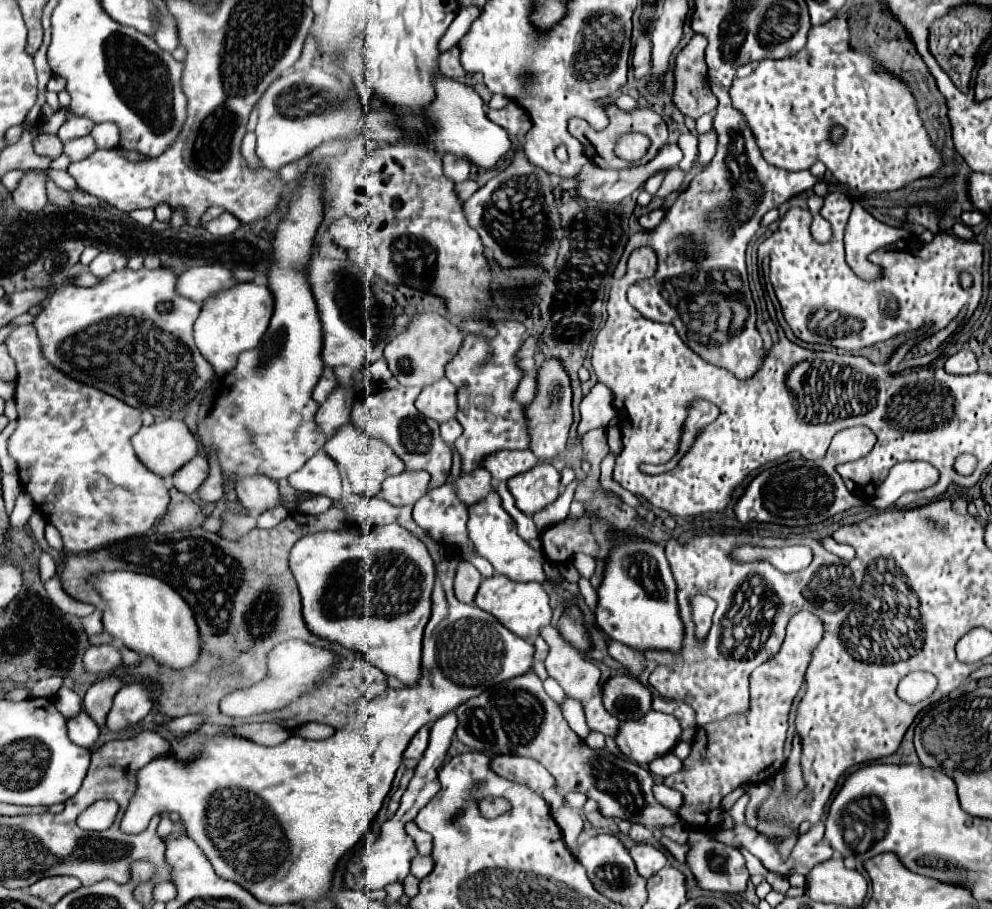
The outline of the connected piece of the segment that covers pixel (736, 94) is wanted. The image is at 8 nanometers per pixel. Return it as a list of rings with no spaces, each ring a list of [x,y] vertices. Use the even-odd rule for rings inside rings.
[[[845,11],[825,25],[811,27],[809,41],[803,51],[777,61],[761,61],[749,77],[733,81],[731,99],[733,105],[745,115],[761,151],[765,153],[765,159],[775,163],[775,167],[799,171],[809,169],[815,161],[821,161],[839,183],[849,185],[853,191],[889,193],[917,179],[931,177],[937,169],[941,169],[943,159],[931,145],[927,131],[921,125],[919,109],[909,85],[882,69],[870,56],[851,47],[851,21],[853,13]],[[837,123],[847,129],[847,135],[843,141],[833,145],[829,143],[829,129]]]

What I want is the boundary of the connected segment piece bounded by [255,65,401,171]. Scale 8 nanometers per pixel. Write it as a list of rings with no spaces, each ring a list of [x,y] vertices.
[[[315,65],[295,69],[275,79],[257,103],[257,157],[263,165],[269,171],[279,171],[283,165],[299,161],[311,153],[317,145],[339,137],[355,139],[361,133],[371,133],[371,139],[383,143],[393,143],[393,139],[401,137],[401,131],[393,127],[393,115],[389,115],[381,103],[369,103],[369,107],[365,107],[359,97],[355,97],[355,101],[347,101],[345,91],[347,87],[337,75]]]

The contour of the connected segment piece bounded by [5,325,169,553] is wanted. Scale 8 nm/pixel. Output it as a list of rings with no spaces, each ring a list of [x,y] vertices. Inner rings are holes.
[[[19,325],[7,337],[9,355],[17,363],[17,429],[9,439],[9,453],[17,461],[17,473],[23,489],[33,497],[35,507],[53,523],[63,537],[63,553],[87,547],[97,551],[115,541],[145,535],[165,515],[169,491],[163,479],[145,471],[137,459],[131,437],[141,429],[141,411],[129,407],[121,399],[103,393],[91,385],[79,383],[53,367],[41,353],[41,343],[33,325]]]

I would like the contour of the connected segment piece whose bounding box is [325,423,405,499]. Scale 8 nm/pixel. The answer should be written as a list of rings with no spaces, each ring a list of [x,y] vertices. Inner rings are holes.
[[[347,423],[337,435],[333,435],[325,443],[325,451],[329,453],[329,457],[333,457],[339,471],[349,479],[353,493],[357,493],[357,495],[361,495],[365,499],[371,499],[371,497],[379,495],[381,485],[383,485],[383,481],[387,477],[399,475],[399,473],[405,471],[403,461],[391,451],[391,447],[385,441],[363,435],[359,429],[353,427],[353,423]]]

